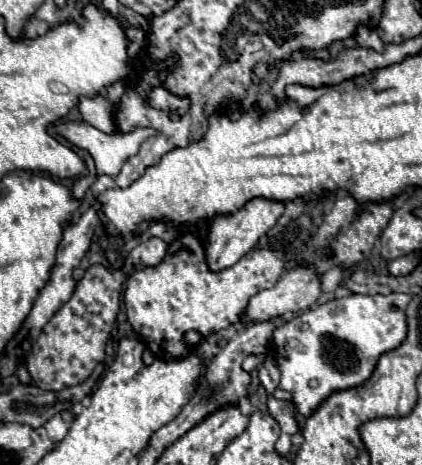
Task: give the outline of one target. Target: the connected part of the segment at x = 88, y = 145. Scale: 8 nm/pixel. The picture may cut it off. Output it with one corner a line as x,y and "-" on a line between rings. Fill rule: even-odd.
68,122
50,126
50,134
62,134
72,144
88,150
96,162
98,174
116,176
128,156
134,156
140,144
156,134
150,128
136,128
130,134
104,134
86,122

